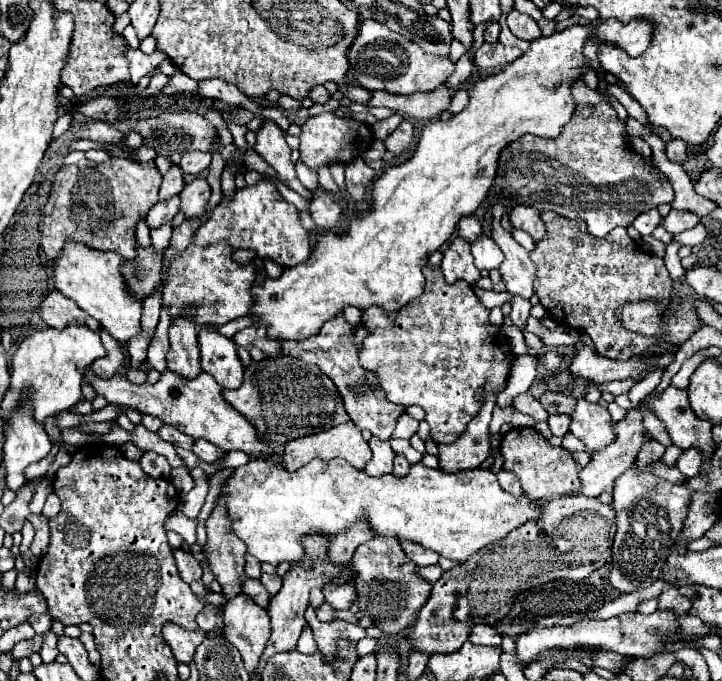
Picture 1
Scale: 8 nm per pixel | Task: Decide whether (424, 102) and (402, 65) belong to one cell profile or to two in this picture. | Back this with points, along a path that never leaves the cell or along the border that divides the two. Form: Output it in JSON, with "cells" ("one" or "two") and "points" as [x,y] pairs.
{"cells":"two","points":[[371,92],[380,90],[398,95],[411,95],[412,93],[417,92],[435,91],[438,87],[441,87],[443,84],[445,84]]}

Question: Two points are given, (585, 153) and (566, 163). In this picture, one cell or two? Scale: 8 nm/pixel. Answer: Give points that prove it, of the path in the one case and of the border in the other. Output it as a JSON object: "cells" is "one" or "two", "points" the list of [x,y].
{"cells":"one","points":[[573,156]]}

